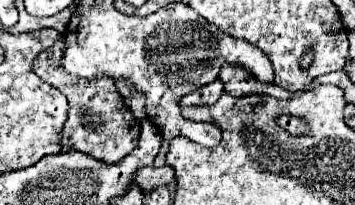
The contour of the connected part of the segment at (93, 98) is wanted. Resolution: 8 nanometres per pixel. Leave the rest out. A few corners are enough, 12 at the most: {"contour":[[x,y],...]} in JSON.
{"contour":[[64,40],[34,72],[64,90],[62,150],[108,164],[136,148],[140,122],[110,78],[60,68]]}

